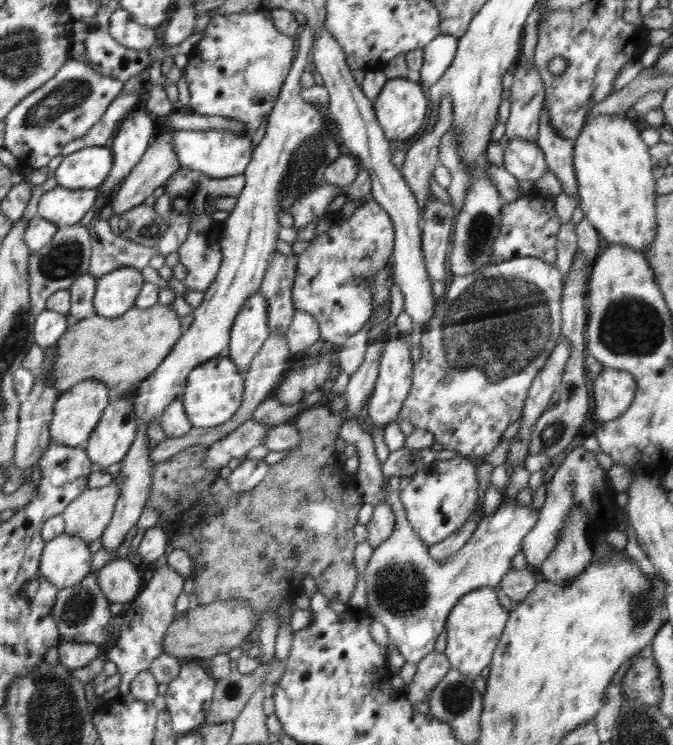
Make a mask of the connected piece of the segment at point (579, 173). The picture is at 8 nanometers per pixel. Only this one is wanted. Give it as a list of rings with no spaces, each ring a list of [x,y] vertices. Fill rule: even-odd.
[[[599,114],[594,118],[591,118],[588,122],[584,123],[583,129],[578,134],[578,137],[574,140],[573,149],[573,167],[578,183],[579,193],[579,206],[583,210],[583,218],[591,222],[591,225],[598,231],[598,234],[604,242],[608,242],[609,245],[622,244],[631,246],[634,250],[638,250],[643,253],[643,250],[647,246],[651,245],[654,237],[657,236],[657,192],[655,191],[655,182],[657,181],[652,175],[652,158],[650,157],[648,150],[649,147],[642,141],[640,137],[641,131],[626,117],[625,114],[610,115]]]

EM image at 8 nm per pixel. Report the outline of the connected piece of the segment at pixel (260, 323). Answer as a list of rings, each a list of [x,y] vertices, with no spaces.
[[[258,291],[245,300],[242,310],[235,318],[230,332],[229,349],[225,356],[246,376],[250,363],[269,335],[267,302]]]

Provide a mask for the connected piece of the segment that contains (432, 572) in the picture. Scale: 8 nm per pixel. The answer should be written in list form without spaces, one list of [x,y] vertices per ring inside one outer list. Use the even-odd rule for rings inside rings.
[[[387,489],[386,502],[391,506],[395,516],[394,532],[379,544],[372,552],[366,568],[364,568],[364,582],[366,582],[367,610],[372,621],[386,626],[389,640],[393,640],[395,647],[406,662],[418,664],[427,654],[434,651],[436,639],[444,632],[450,612],[459,598],[467,592],[482,588],[497,588],[512,565],[512,558],[521,550],[522,539],[532,530],[538,520],[538,513],[531,506],[520,505],[514,498],[502,499],[500,507],[488,517],[482,516],[470,540],[452,556],[443,562],[435,561],[429,553],[425,542],[412,530],[405,515],[400,500],[400,490]]]

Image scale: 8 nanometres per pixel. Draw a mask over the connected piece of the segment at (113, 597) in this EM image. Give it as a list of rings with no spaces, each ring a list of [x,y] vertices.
[[[126,558],[110,559],[97,570],[95,577],[108,602],[116,601],[129,608],[132,600],[138,596],[140,574],[136,565]]]

